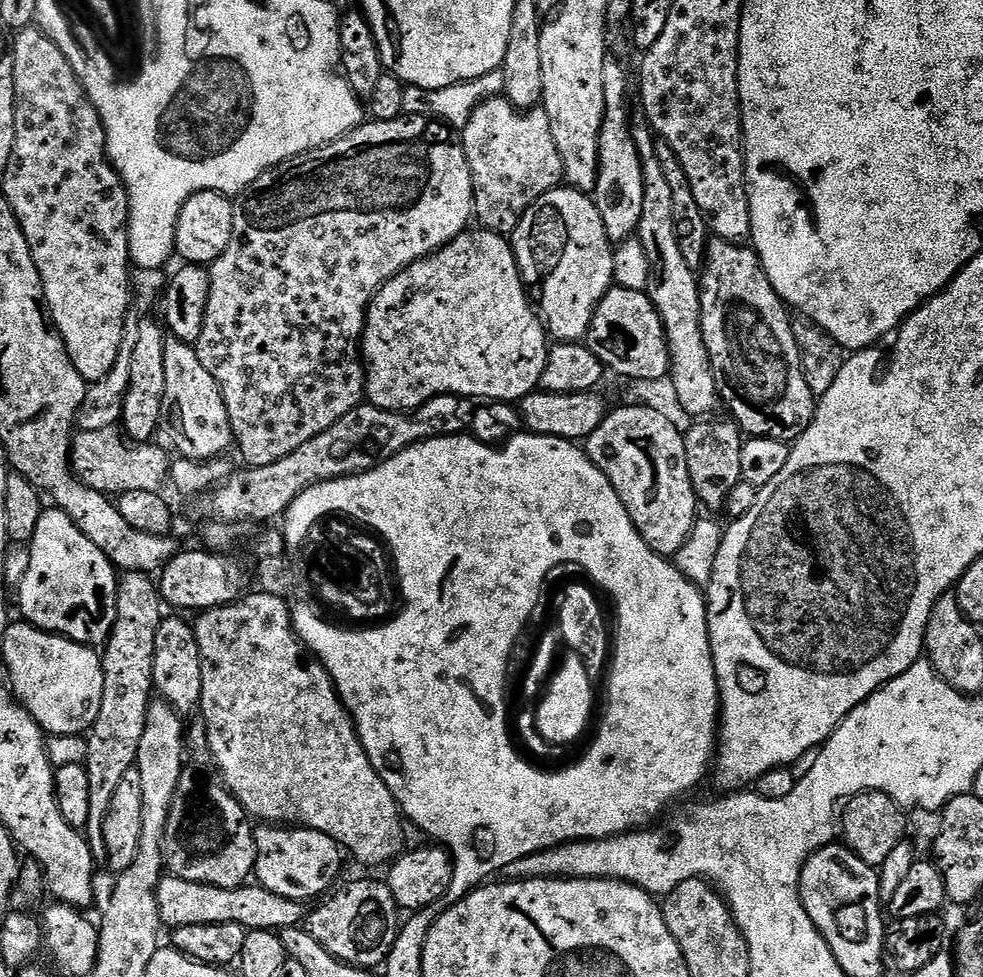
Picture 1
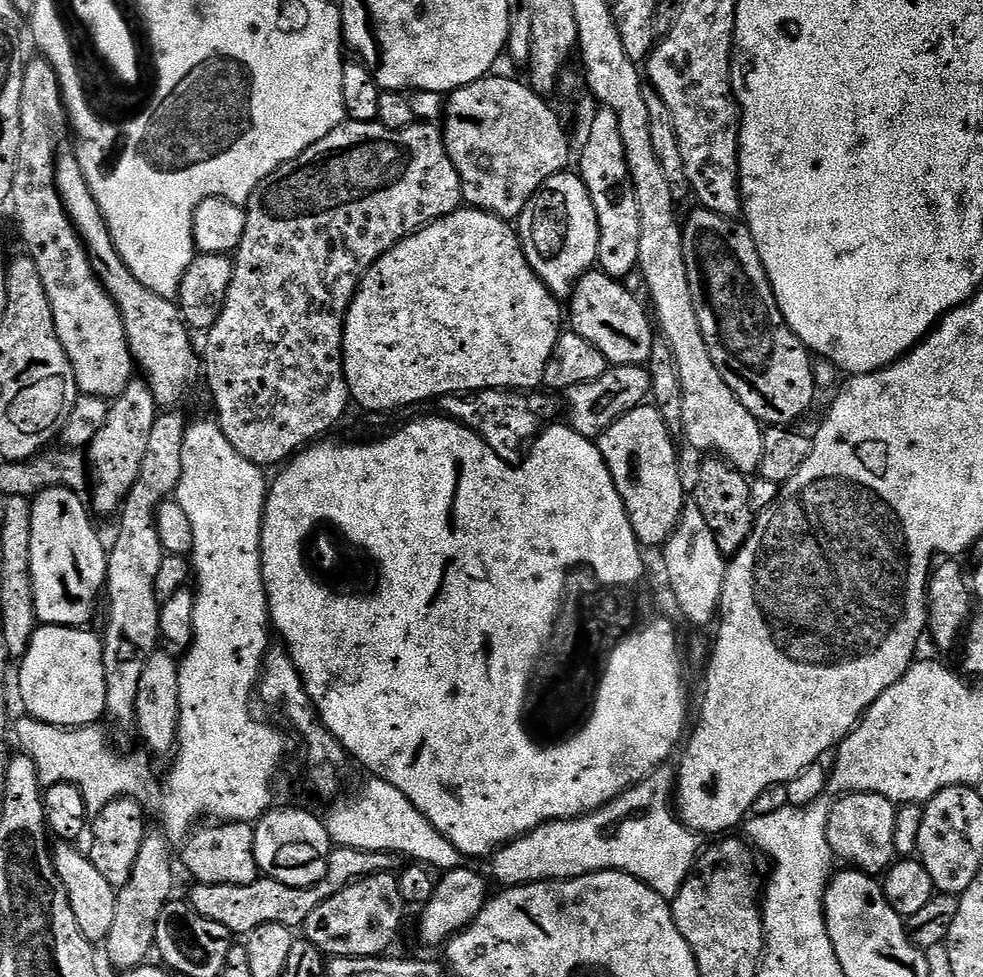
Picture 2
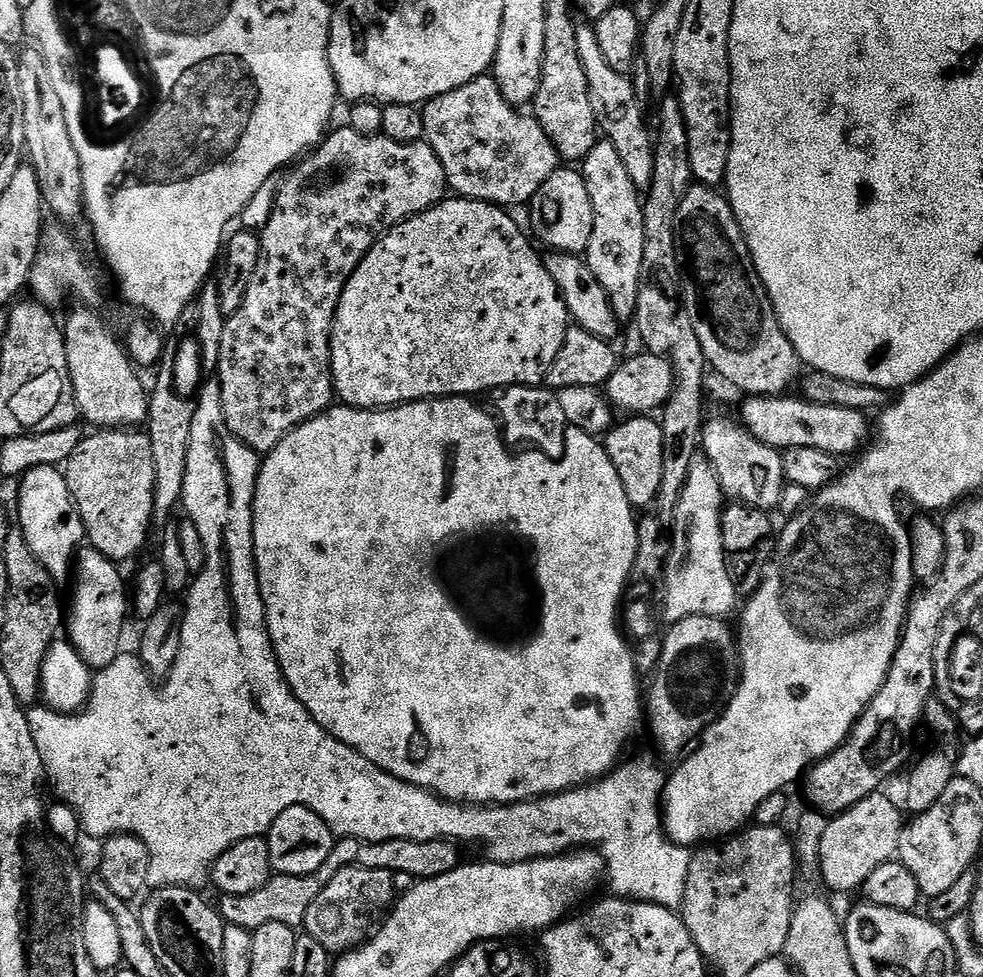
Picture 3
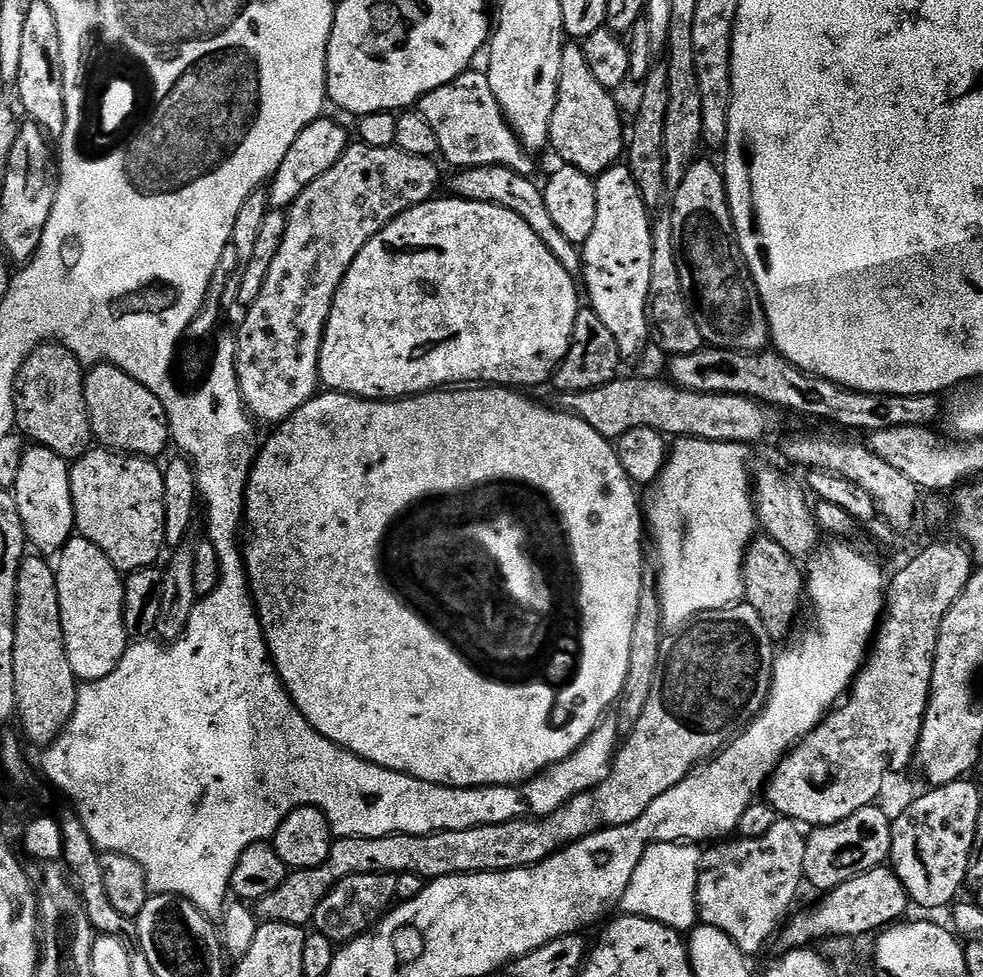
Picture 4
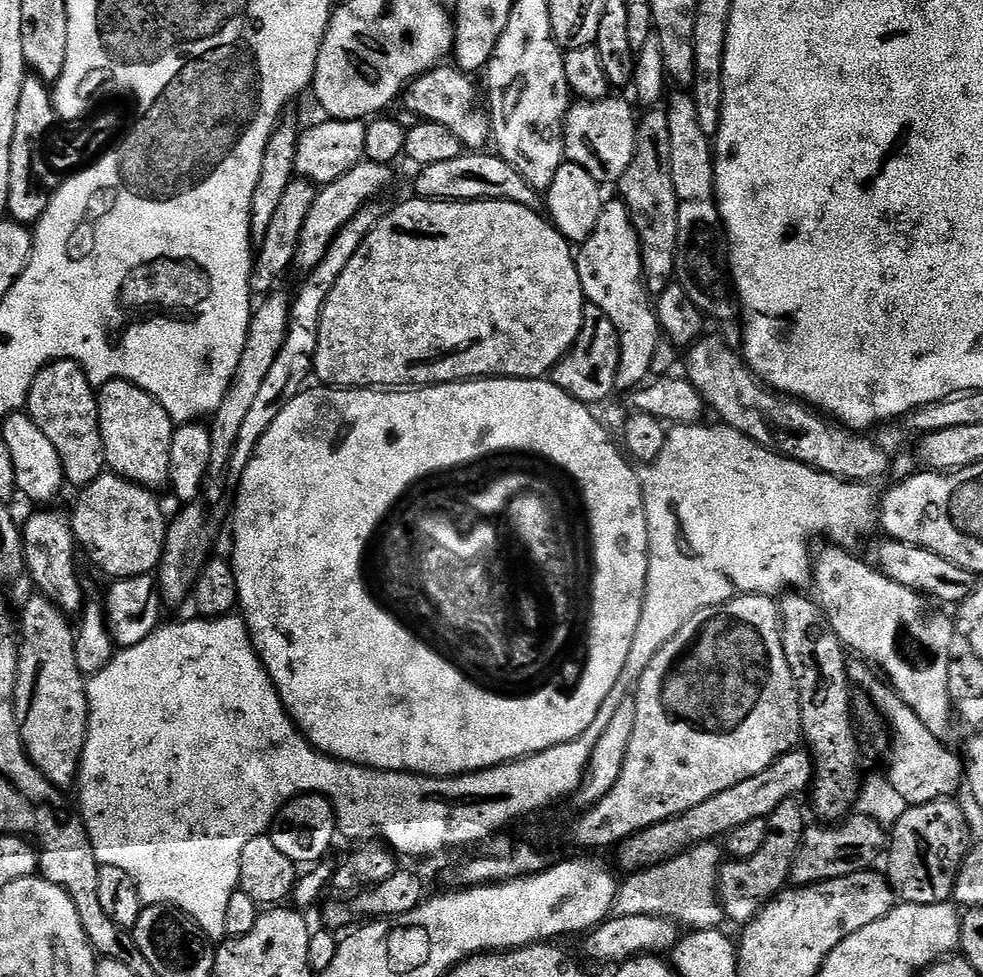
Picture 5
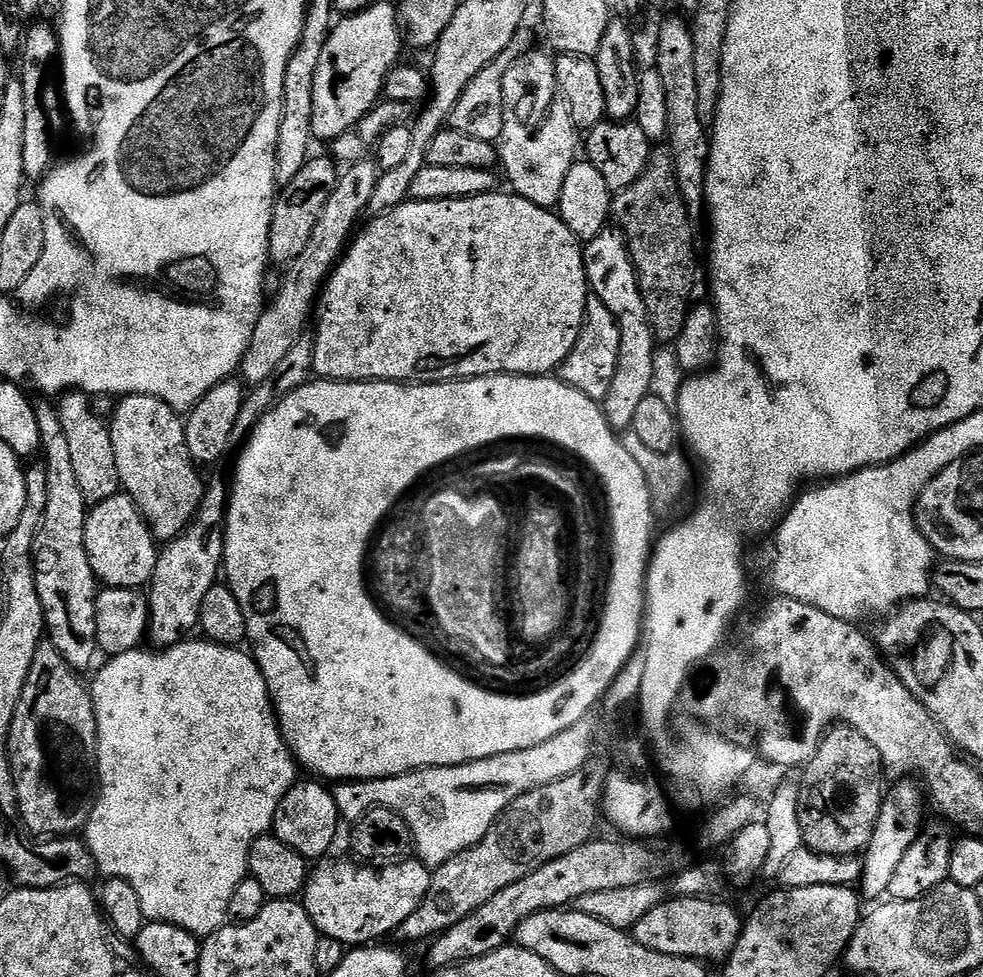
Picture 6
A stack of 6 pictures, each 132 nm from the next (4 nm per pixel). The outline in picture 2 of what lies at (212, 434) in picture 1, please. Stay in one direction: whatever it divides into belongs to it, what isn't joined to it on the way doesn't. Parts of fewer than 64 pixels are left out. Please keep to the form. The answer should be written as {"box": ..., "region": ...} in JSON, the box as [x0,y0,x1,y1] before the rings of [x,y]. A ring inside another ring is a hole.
{"box":[56,147,202,409],"region":[[[61,147],[56,153],[56,185],[62,206],[76,227],[80,241],[84,243],[98,282],[118,306],[118,314],[122,314],[126,342],[139,375],[150,386],[161,409],[179,409],[180,403],[191,394],[192,387],[202,380],[202,360],[196,357],[196,348],[192,345],[193,333],[184,323],[179,303],[162,294],[154,294],[154,290],[142,286],[142,282],[134,278],[130,266],[122,262],[122,254],[118,254],[114,246],[114,238],[98,206],[98,198],[94,198],[90,182],[86,182],[86,174],[82,174],[80,160],[71,147]]]}

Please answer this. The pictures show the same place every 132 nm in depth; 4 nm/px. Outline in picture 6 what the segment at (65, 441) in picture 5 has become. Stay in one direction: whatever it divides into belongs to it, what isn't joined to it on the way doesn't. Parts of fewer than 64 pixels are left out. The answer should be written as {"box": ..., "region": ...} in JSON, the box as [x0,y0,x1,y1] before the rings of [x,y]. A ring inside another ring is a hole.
{"box":[56,390,121,505],"region":[[[79,390],[65,391],[59,400],[56,414],[70,446],[70,463],[74,466],[78,490],[82,490],[82,498],[89,505],[100,504],[121,491],[118,465],[114,463],[114,442],[110,442],[107,423],[100,421],[99,414],[92,409],[93,401]]]}

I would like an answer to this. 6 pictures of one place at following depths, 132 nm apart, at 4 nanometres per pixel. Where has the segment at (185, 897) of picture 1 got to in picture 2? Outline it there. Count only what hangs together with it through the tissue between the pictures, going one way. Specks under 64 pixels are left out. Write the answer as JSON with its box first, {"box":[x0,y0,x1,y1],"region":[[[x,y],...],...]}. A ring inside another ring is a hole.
{"box":[190,846,402,934],"region":[[[336,846],[333,847],[328,859],[326,878],[322,878],[314,886],[295,888],[267,878],[255,880],[246,886],[196,884],[190,903],[194,911],[202,914],[202,918],[210,918],[210,922],[226,926],[226,930],[233,934],[246,934],[250,930],[258,930],[258,926],[267,924],[281,924],[296,930],[303,926],[306,918],[310,918],[310,914],[318,905],[326,902],[326,898],[334,898],[338,890],[342,890],[354,880],[374,876],[377,872],[395,873],[401,867],[400,863],[402,864],[401,857],[391,852],[367,852],[357,848]]]}

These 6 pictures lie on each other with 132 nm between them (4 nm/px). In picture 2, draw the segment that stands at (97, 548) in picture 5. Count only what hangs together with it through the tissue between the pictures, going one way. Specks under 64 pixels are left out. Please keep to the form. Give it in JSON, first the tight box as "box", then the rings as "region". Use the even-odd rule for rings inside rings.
{"box":[86,378,157,516],"region":[[[143,378],[131,380],[122,395],[109,403],[106,422],[86,449],[92,492],[90,504],[95,511],[97,508],[104,516],[120,512],[138,478],[138,470],[142,470],[142,458],[146,455],[146,446],[150,446],[150,430],[154,430],[157,415],[156,399]]]}

